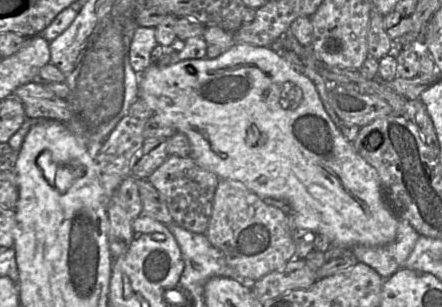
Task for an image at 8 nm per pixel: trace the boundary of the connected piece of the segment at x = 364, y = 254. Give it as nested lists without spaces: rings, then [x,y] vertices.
[[[399,219],[395,240],[385,246],[356,245],[351,251],[358,262],[374,269],[383,279],[404,268],[420,234],[406,220]]]

